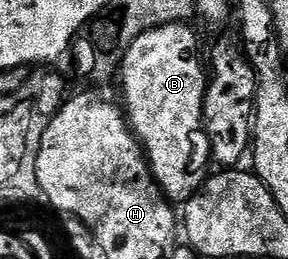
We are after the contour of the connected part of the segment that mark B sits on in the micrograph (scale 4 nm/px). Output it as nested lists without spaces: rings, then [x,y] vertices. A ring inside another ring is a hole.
[[[177,23],[175,25],[159,25],[150,31],[146,31],[142,35],[138,35],[138,39],[134,39],[134,43],[130,43],[130,47],[124,52],[122,68],[120,73],[120,81],[124,84],[124,97],[122,96],[122,108],[128,118],[128,123],[132,127],[133,133],[136,134],[137,141],[140,142],[144,156],[148,159],[148,167],[151,176],[156,178],[156,184],[159,185],[161,193],[168,198],[169,202],[187,203],[206,180],[206,174],[209,172],[208,165],[212,161],[212,145],[208,141],[208,137],[204,134],[204,94],[208,88],[209,78],[206,76],[206,65],[199,61],[200,57],[200,41],[196,38],[196,33],[191,29],[191,24]]]

